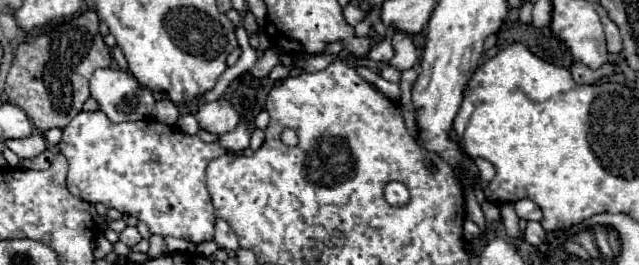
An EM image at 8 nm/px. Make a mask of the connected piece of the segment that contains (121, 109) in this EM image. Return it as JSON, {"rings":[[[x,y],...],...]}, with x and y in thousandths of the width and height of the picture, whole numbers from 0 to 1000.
{"rings":[[[155,257],[142,294],[142,362],[155,385],[155,415],[180,468],[224,453],[243,400],[239,347],[221,332],[208,279],[177,257]]]}

